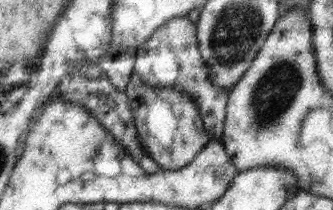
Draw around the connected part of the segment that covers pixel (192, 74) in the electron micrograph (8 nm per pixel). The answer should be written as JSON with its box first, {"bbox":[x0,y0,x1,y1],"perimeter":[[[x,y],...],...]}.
{"bbox":[133,16,228,142],"perimeter":[[[181,16],[168,20],[136,50],[133,75],[140,76],[151,86],[176,88],[189,93],[201,113],[204,131],[211,140],[221,142],[228,94],[208,79],[206,64],[201,56],[196,36],[196,24],[189,21],[188,17]]]}

